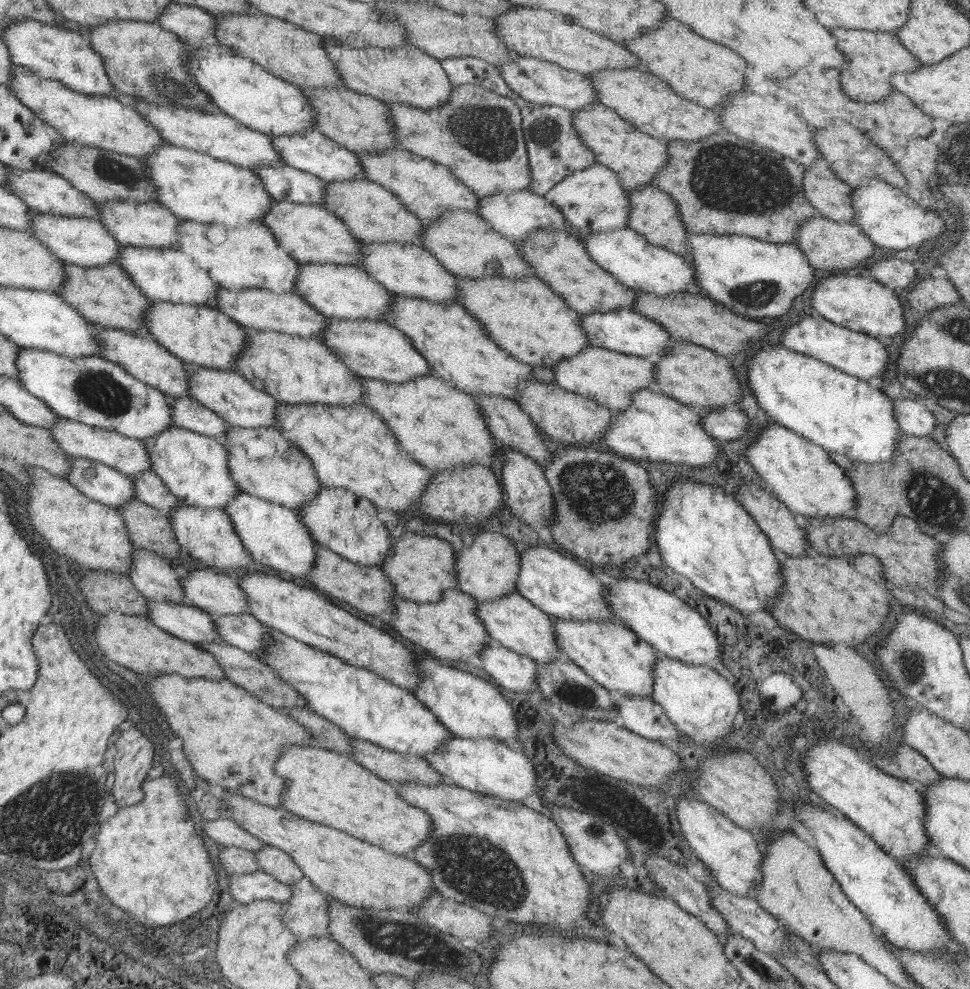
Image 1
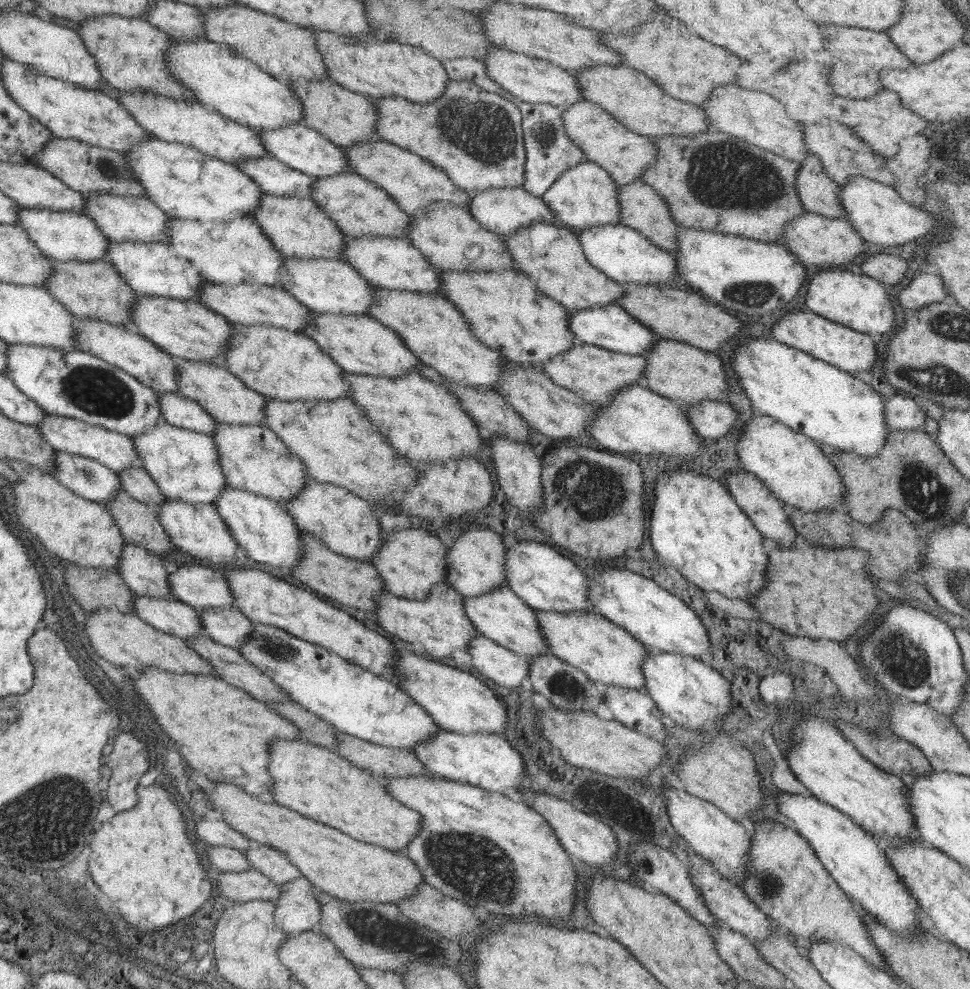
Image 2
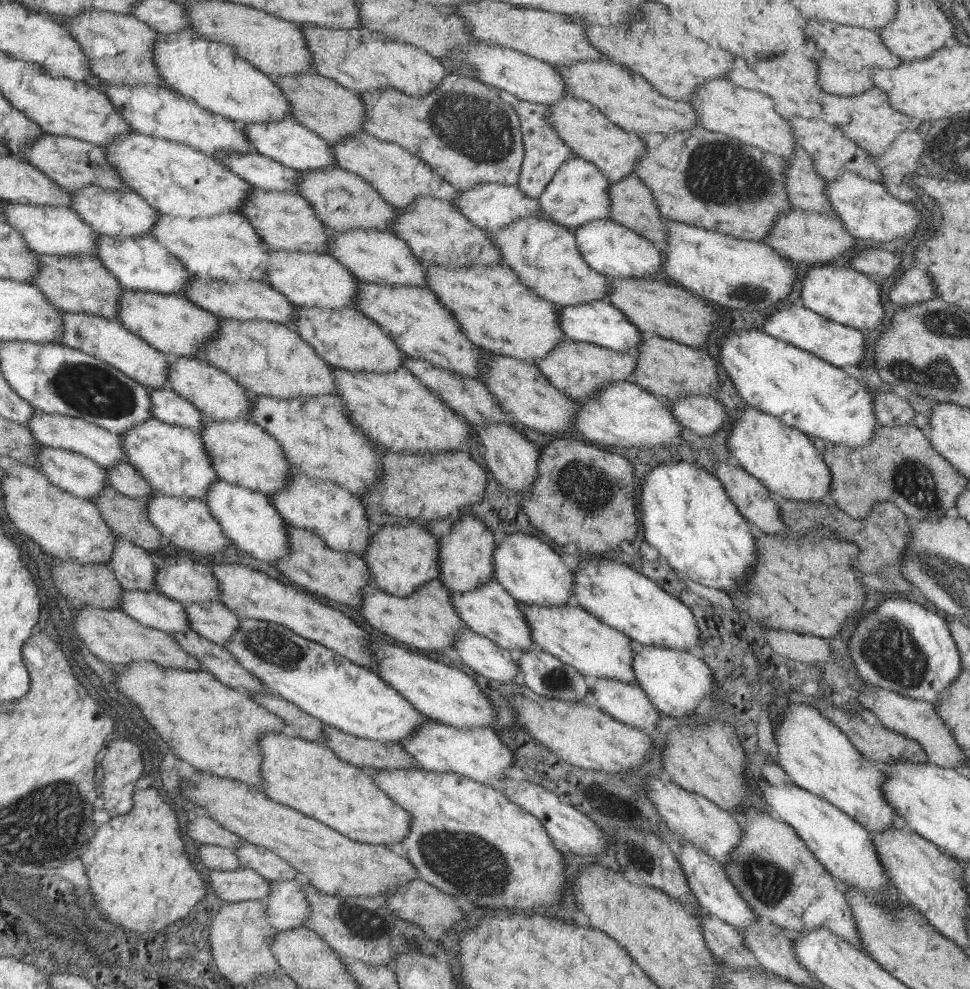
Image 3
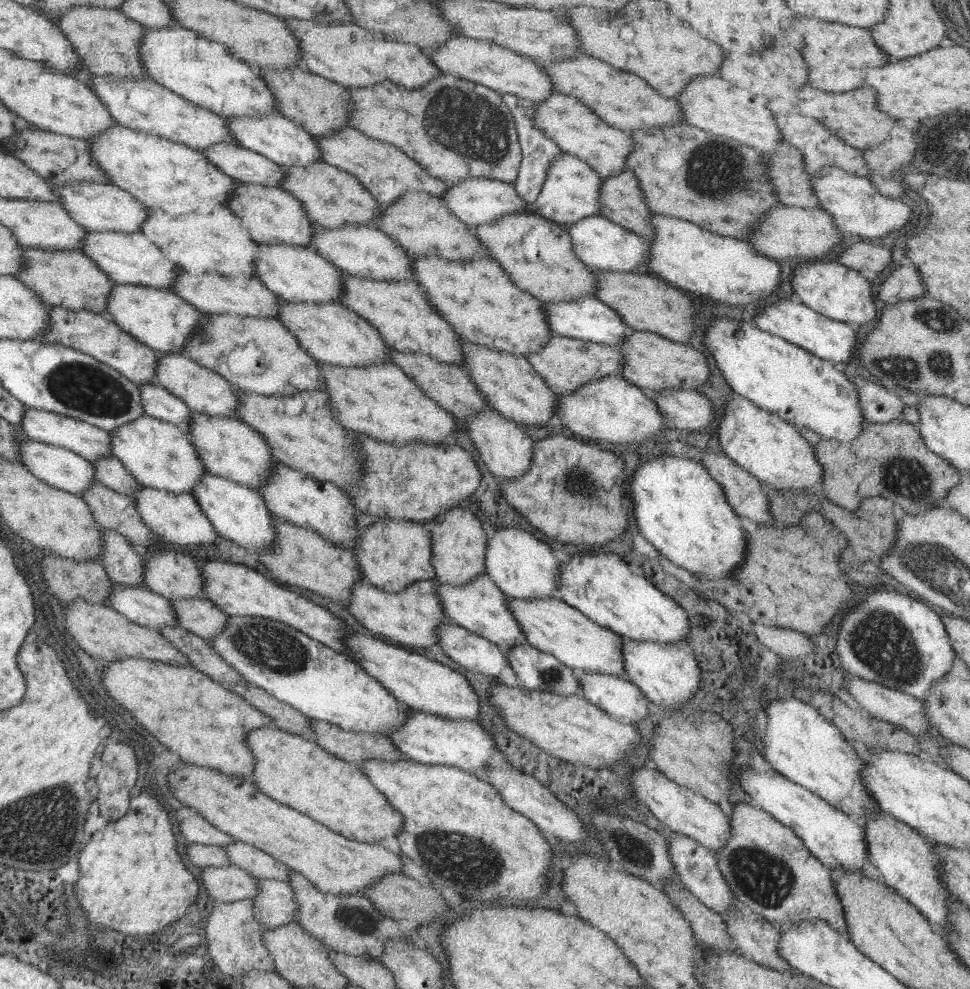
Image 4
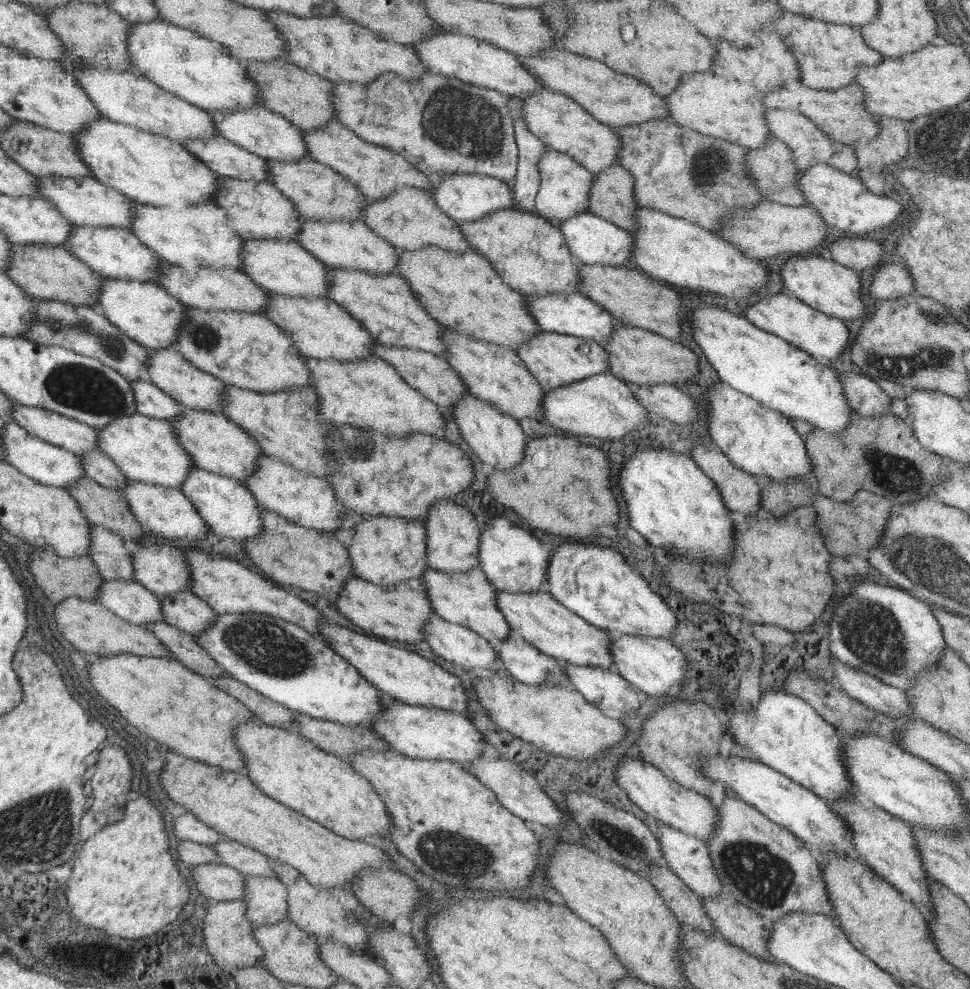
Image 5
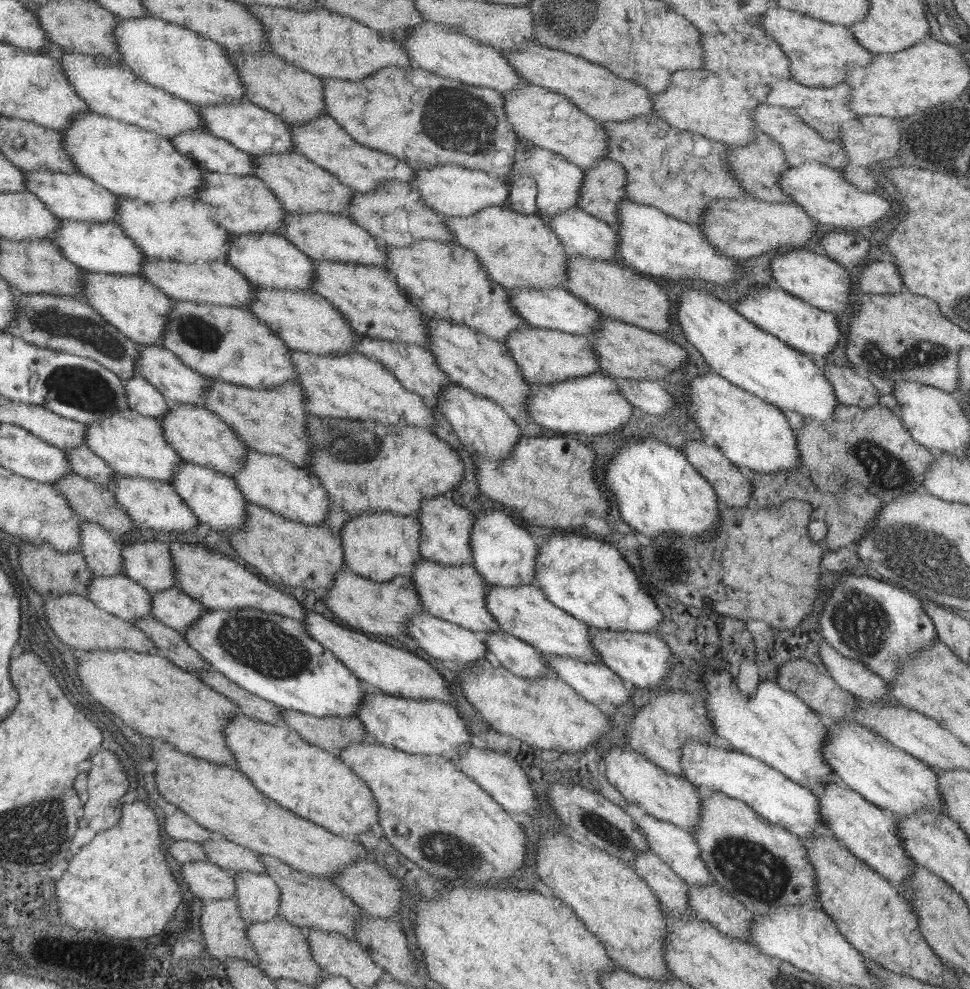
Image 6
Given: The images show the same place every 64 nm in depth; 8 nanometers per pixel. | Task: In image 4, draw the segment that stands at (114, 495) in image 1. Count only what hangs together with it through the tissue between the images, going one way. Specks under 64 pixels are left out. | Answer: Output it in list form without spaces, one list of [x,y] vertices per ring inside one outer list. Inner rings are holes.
[[[18,432],[19,462],[25,466],[33,476],[39,478],[43,484],[52,485],[55,488],[64,490],[68,493],[81,496],[81,493],[95,482],[93,480],[93,464],[85,460],[84,457],[77,456],[77,453],[69,449],[58,447],[57,445],[43,444],[29,439],[24,433]]]

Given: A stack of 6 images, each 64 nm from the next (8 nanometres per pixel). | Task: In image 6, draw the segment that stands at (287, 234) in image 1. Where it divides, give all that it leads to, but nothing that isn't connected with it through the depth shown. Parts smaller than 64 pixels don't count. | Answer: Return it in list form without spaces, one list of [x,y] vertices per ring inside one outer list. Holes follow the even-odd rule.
[[[202,172],[203,183],[199,185],[195,200],[209,208],[211,218],[225,228],[229,233],[276,233],[283,223],[285,215],[284,205],[277,200],[277,196],[267,188],[262,180],[250,176],[237,176],[233,174],[219,174],[215,172]]]

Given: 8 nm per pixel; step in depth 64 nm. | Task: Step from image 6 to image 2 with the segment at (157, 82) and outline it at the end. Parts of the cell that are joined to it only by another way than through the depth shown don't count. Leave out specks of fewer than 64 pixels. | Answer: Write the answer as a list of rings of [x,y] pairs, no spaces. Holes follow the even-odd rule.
[[[172,39],[165,49],[167,72],[191,90],[202,106],[254,130],[279,129],[302,122],[301,100],[288,84],[266,73],[253,61],[239,57],[232,47],[200,39]]]

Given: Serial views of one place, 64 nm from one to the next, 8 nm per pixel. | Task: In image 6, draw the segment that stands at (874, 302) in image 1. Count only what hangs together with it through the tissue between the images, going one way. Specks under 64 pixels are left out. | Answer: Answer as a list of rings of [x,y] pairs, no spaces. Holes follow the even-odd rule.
[[[788,249],[777,252],[769,262],[769,272],[775,286],[780,287],[785,292],[800,298],[809,305],[833,313],[846,314],[853,313],[853,306],[849,302],[849,289],[852,280],[844,268],[834,260],[821,254],[806,249]]]

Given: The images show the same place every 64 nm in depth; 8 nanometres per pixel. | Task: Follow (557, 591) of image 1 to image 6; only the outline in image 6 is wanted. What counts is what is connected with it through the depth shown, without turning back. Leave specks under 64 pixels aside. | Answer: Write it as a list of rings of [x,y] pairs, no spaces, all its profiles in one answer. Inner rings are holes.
[[[492,508],[481,510],[473,516],[473,528],[469,533],[469,548],[472,549],[472,566],[489,585],[515,587],[517,585],[533,584],[533,567],[535,556],[535,542],[533,538],[519,528],[511,516],[501,514]]]

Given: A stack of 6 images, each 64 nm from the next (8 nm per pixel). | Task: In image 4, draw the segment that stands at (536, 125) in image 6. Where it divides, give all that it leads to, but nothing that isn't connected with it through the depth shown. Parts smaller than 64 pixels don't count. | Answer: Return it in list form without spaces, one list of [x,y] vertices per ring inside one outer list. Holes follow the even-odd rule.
[[[553,92],[543,101],[535,103],[537,105],[533,107],[533,124],[537,124],[537,128],[545,132],[545,136],[549,136],[563,153],[585,161],[589,168],[603,178],[617,175],[625,168],[625,159],[629,151],[633,151],[633,140],[628,132],[605,124],[592,109],[581,104],[575,97]]]

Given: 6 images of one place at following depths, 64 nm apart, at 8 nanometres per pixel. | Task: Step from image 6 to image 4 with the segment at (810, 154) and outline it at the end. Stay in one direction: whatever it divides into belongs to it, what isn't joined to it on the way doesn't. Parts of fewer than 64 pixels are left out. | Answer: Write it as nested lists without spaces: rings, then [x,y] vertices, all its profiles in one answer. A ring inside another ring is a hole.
[[[795,113],[775,114],[773,120],[779,128],[783,141],[794,146],[797,152],[803,156],[802,170],[805,173],[821,175],[820,170],[823,168],[835,168],[858,177],[868,178],[869,173],[862,158],[862,151],[845,144],[821,122],[812,117],[797,116]]]

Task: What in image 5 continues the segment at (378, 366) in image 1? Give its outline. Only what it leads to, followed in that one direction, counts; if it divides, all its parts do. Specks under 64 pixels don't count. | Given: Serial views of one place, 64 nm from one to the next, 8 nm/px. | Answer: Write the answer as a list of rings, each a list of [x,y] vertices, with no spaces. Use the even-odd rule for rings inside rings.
[[[265,291],[267,301],[265,301],[265,311],[263,316],[267,320],[271,320],[273,324],[277,324],[285,336],[289,336],[289,340],[293,340],[293,346],[297,348],[302,356],[313,357],[317,359],[333,359],[339,361],[351,361],[361,357],[373,356],[373,336],[355,320],[344,308],[339,304],[335,304],[331,299],[325,297],[303,297],[281,295]]]

